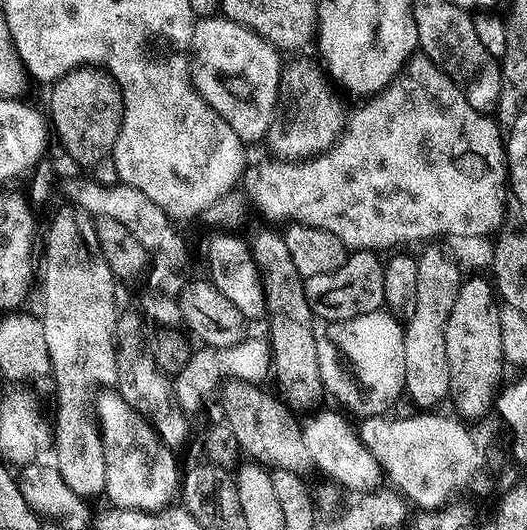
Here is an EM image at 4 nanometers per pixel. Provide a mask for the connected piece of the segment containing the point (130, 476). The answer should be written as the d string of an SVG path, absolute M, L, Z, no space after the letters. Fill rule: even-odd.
M103 391L99 398L96 396L93 401L93 409L99 412L99 421L97 417L97 429L101 434L101 440L103 442L103 459L107 466L105 467L105 497L108 497L110 504L116 509L136 509L142 513L157 513L160 509L166 509L172 504L171 496L176 496L177 490L181 485L181 469L179 471L179 465L175 462L175 457L177 457L176 450L170 449L168 445L163 442L163 438L159 436L155 426L149 424L146 419L144 419L140 413L136 411L133 407L125 401L125 399L119 394L118 391Z

